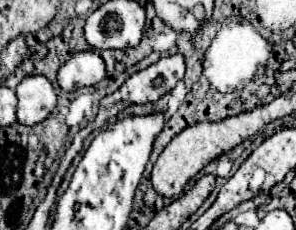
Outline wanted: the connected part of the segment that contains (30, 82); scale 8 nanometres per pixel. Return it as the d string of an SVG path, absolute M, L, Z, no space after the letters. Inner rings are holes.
M27 76L17 88L17 122L35 126L43 122L55 108L57 96L51 82L45 76Z

